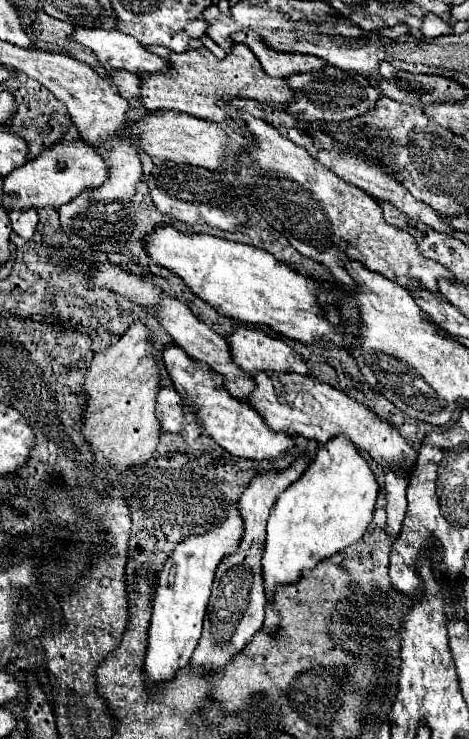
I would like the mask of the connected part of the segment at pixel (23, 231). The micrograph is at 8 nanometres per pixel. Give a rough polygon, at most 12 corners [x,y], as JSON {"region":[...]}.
{"region":[[14,210],[12,230],[32,240],[38,224],[36,210]]}

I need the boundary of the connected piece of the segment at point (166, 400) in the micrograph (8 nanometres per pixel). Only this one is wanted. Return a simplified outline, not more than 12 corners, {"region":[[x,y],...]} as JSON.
{"region":[[172,388],[158,394],[162,428],[180,434],[184,400]]}

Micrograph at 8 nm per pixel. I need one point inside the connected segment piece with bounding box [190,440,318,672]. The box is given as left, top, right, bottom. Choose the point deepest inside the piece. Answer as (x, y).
(235, 613)

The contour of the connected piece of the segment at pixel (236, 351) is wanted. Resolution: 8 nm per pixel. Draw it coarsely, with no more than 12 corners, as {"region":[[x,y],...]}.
{"region":[[260,328],[230,338],[234,362],[248,374],[296,372],[308,366],[286,342]]}

